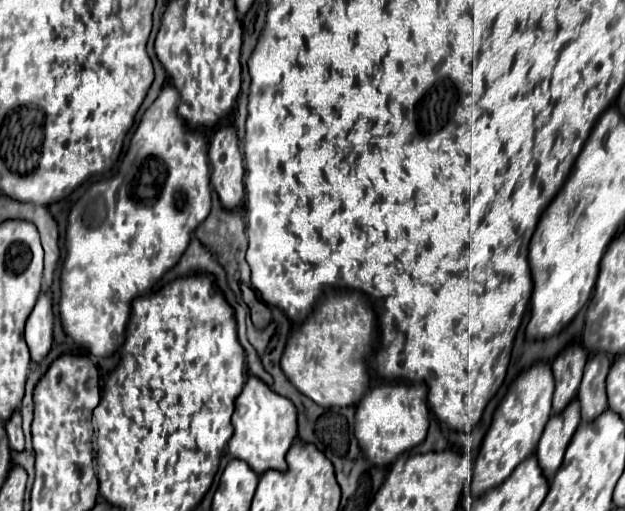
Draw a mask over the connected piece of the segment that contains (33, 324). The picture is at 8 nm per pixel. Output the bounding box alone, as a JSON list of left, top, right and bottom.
[25,295,53,365]

